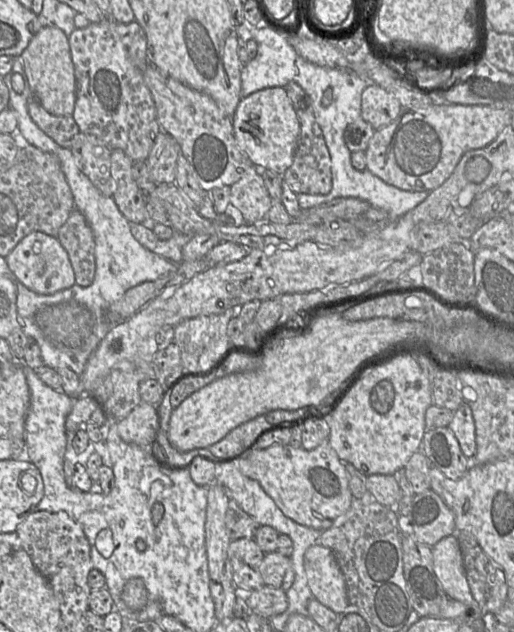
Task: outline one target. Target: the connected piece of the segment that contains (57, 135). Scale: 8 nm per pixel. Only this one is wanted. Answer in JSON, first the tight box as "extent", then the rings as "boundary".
{"extent":[27,98,81,148],"boundary":[[[36,98],[28,102],[27,110],[33,122],[63,148],[70,148],[81,133],[72,116],[50,114]]]}

